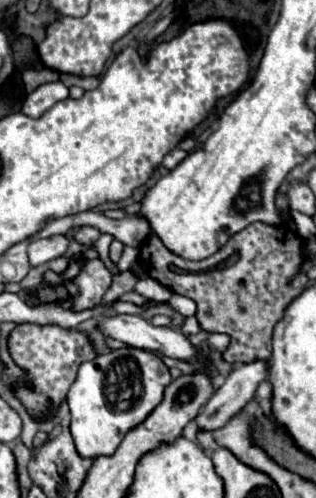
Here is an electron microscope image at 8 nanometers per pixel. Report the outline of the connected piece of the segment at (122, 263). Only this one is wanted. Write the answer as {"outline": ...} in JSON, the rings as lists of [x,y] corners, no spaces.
{"outline":[[[131,246],[124,247],[124,254],[121,256],[119,262],[117,262],[117,268],[119,271],[129,270],[131,265],[137,260],[139,256],[139,250]]]}

